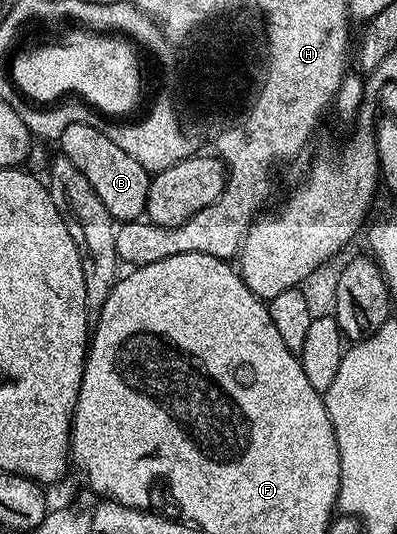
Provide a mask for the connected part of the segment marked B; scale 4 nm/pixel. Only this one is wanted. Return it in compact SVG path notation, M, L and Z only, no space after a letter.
M70 124L68 130L62 132L60 143L61 155L67 156L72 166L76 166L76 170L80 170L84 178L88 178L92 190L96 190L100 202L104 202L108 214L113 216L115 221L137 220L145 213L151 173L147 172L144 166L140 166L136 158L124 154L124 150L120 150L120 146L112 142L112 138L100 134L100 130L92 126Z

